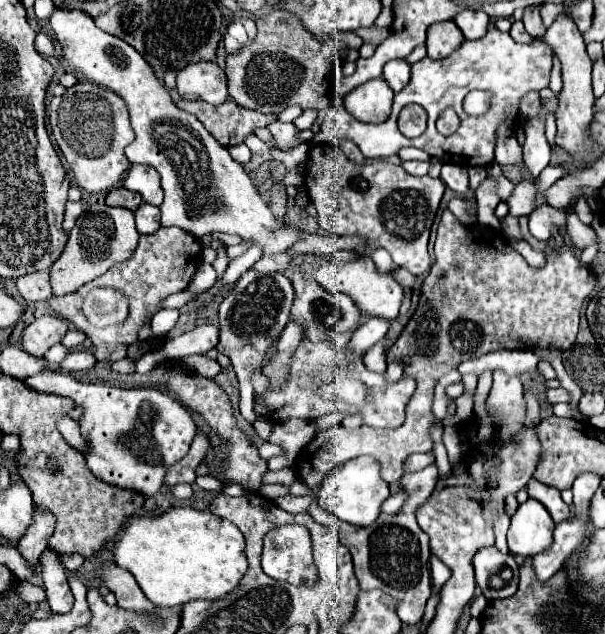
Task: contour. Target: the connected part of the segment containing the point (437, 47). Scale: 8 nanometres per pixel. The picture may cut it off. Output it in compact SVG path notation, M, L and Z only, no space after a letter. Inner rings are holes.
M442 21L442 23L434 23L428 27L428 39L426 39L426 47L428 47L428 57L430 59L444 59L452 53L452 49L456 49L460 43L464 41L462 31L454 25L454 21Z

